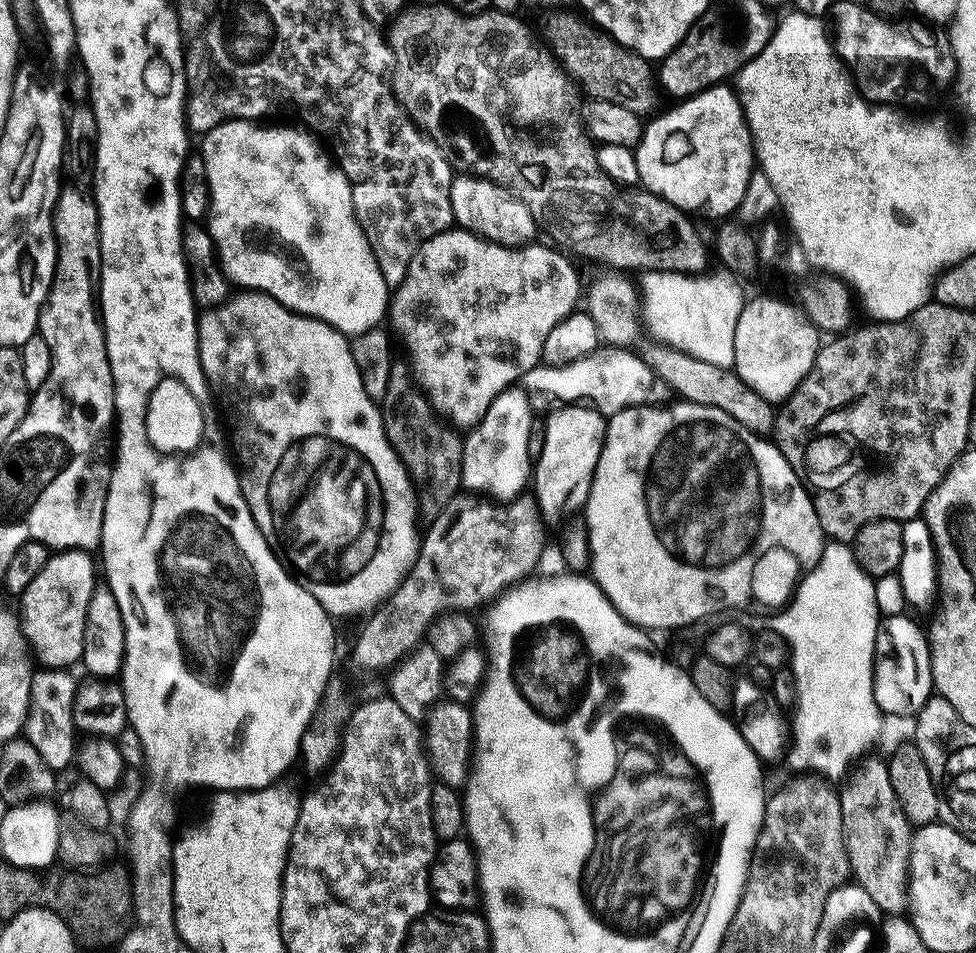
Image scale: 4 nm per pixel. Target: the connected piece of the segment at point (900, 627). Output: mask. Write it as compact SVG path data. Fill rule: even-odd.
M908 614L884 616L876 629L876 659L872 673L872 693L881 713L892 716L915 717L921 706L933 695L932 653L928 651L928 638L923 627L919 628Z

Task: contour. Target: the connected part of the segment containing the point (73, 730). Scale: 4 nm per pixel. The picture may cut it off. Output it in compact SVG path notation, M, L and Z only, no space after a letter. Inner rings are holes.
M41 667L33 671L30 682L28 713L24 719L22 736L38 750L44 766L53 770L71 765L76 755L78 729L72 717L72 704L76 701L77 681L72 680L70 673L62 668Z

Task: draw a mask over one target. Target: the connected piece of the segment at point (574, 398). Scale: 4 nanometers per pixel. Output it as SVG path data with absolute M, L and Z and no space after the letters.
M600 346L596 351L578 358L578 362L570 362L557 368L537 366L522 378L533 393L545 392L560 400L556 402L587 402L596 411L604 413L605 417L613 416L623 408L651 405L661 388L654 368L652 372L651 366L627 347Z

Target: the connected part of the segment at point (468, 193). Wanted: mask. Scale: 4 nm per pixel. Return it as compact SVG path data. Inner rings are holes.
M460 174L453 179L452 218L463 231L475 232L483 239L504 248L523 249L537 239L536 219L517 196L493 181L471 174Z

